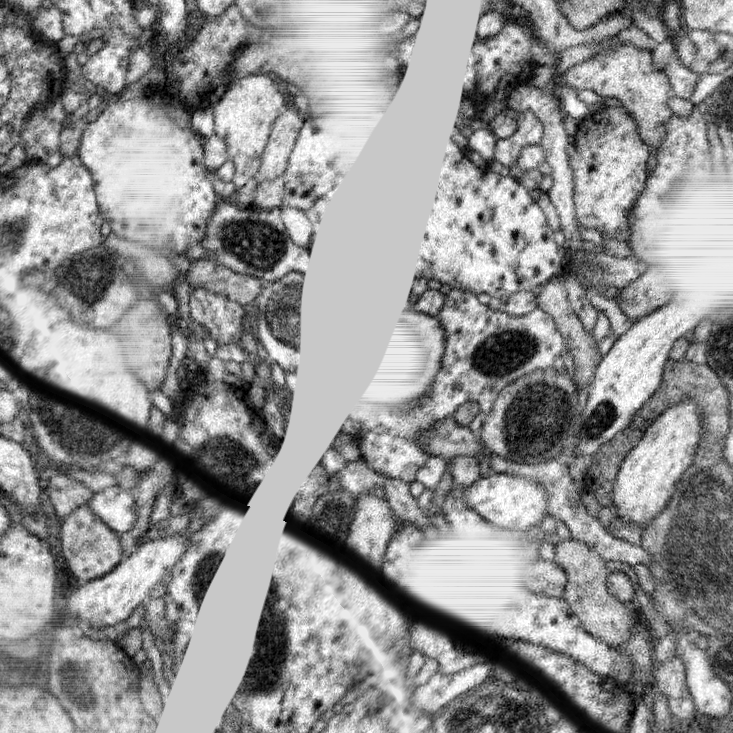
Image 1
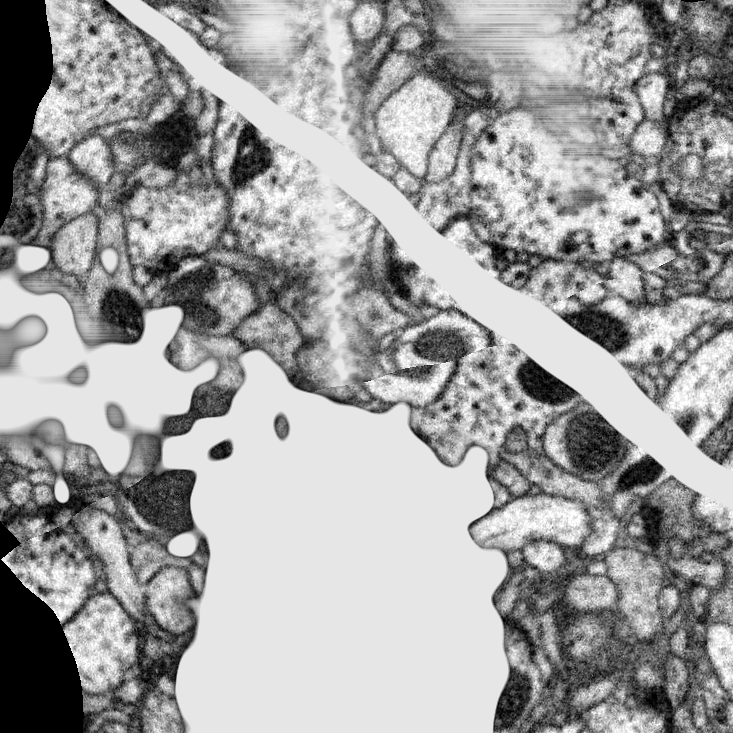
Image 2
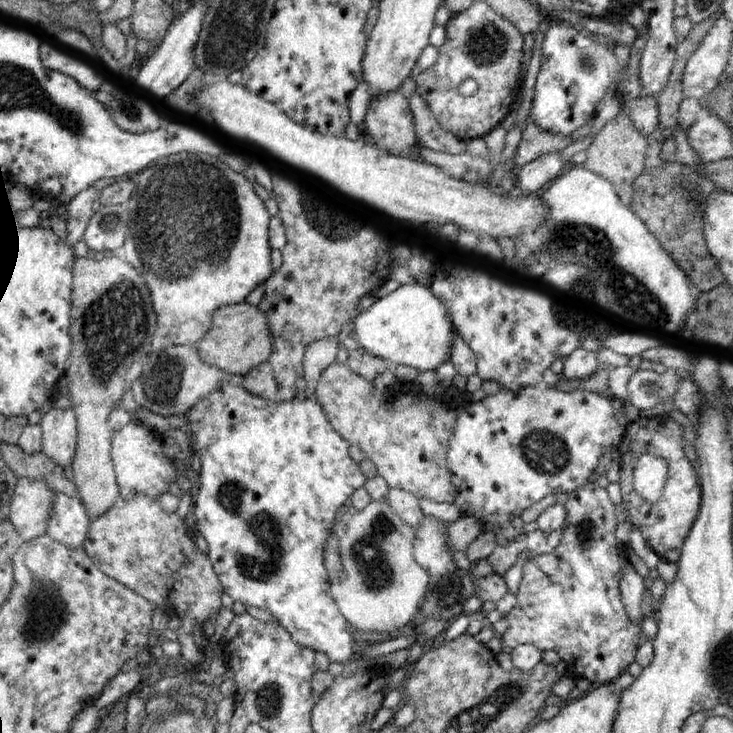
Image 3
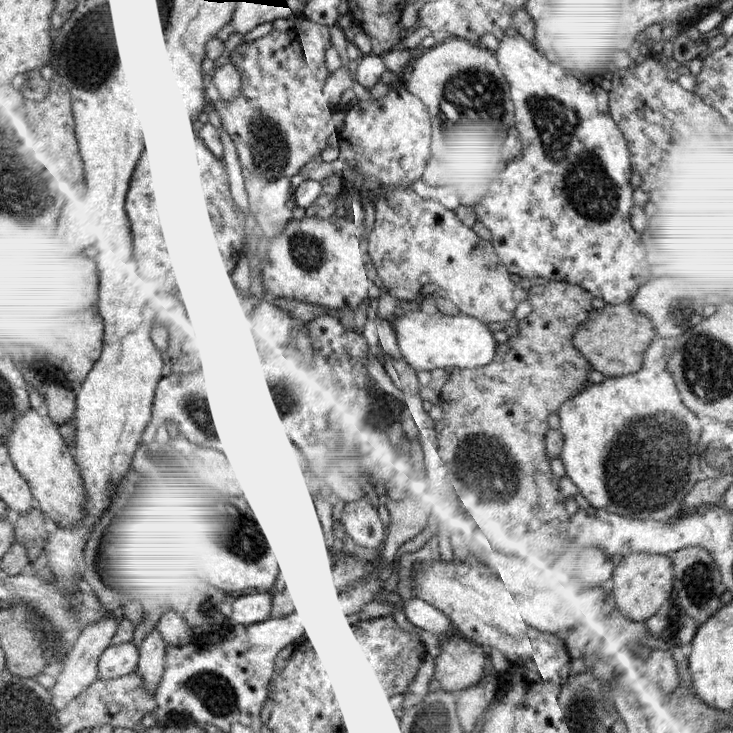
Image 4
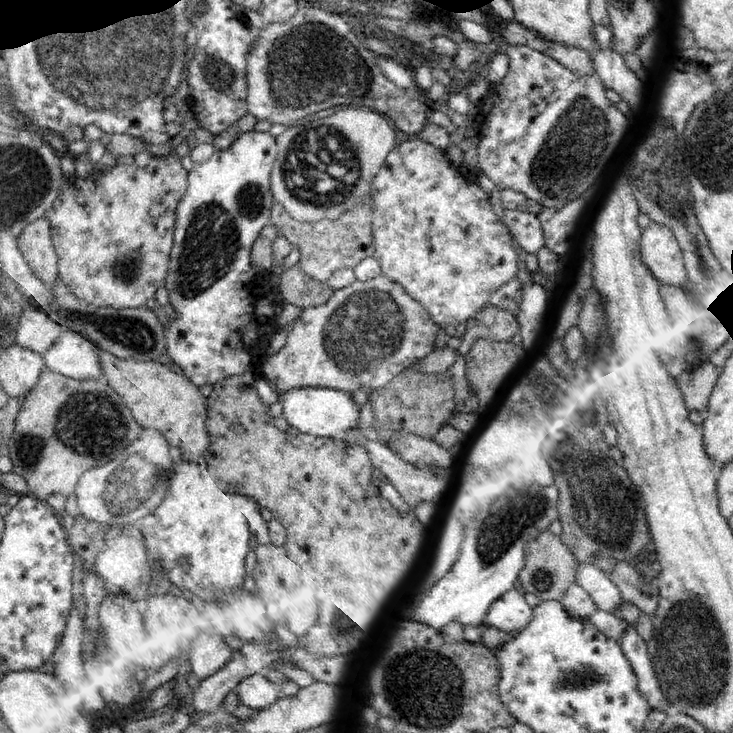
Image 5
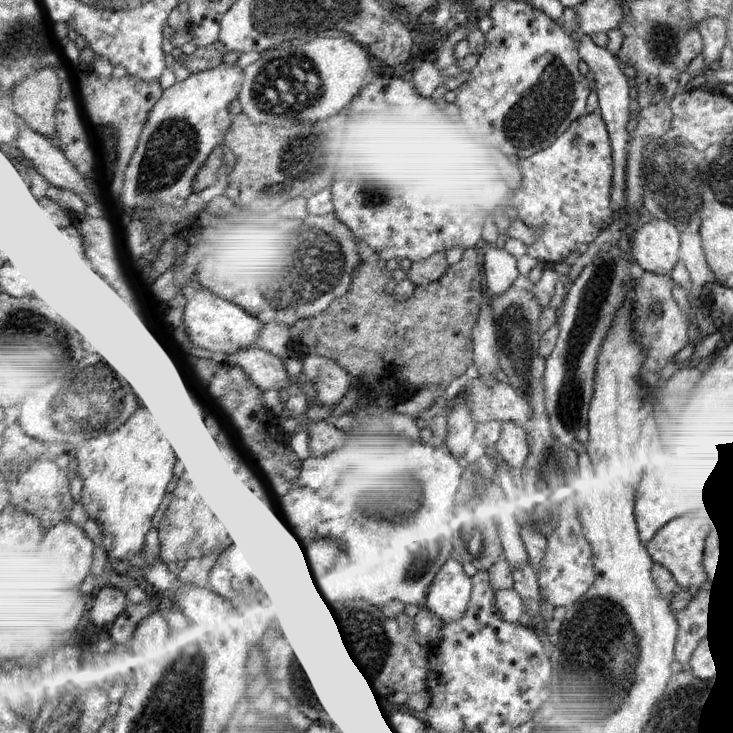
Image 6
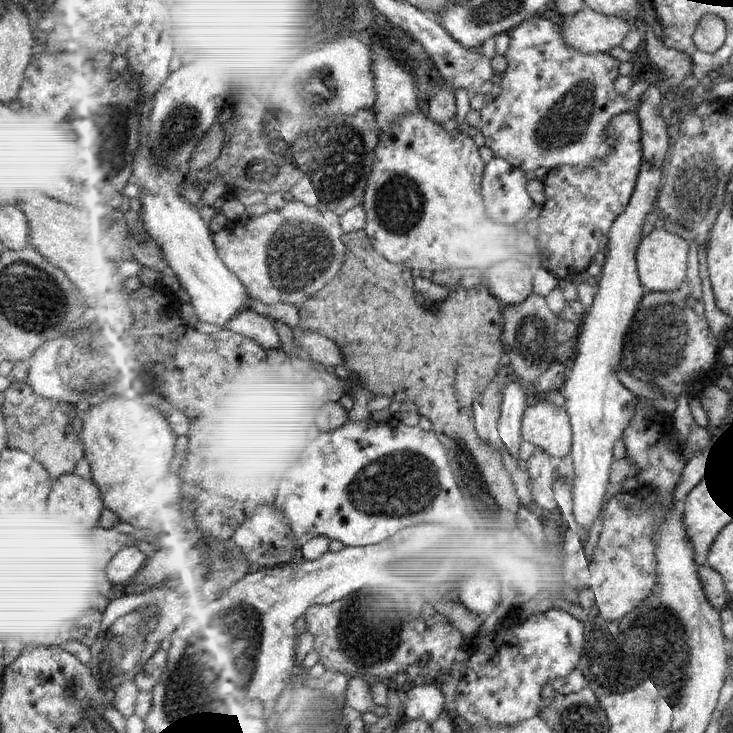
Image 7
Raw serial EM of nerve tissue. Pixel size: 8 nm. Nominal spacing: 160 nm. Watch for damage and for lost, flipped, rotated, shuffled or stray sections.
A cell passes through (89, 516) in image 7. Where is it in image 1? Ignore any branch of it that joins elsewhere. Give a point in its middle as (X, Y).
(89, 550)

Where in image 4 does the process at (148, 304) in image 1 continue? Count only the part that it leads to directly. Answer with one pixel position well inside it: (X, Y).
(617, 335)

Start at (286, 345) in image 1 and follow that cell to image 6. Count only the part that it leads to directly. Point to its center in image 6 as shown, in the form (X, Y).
(214, 324)

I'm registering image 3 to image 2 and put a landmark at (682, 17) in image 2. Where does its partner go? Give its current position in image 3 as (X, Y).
(658, 650)

